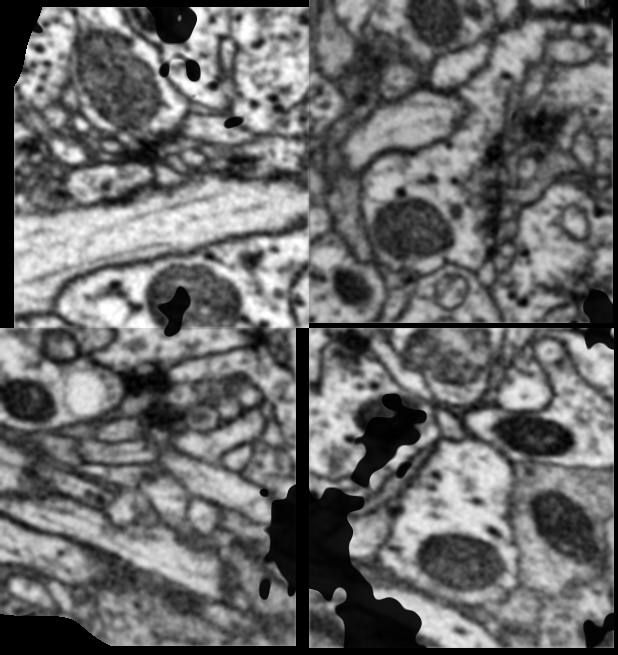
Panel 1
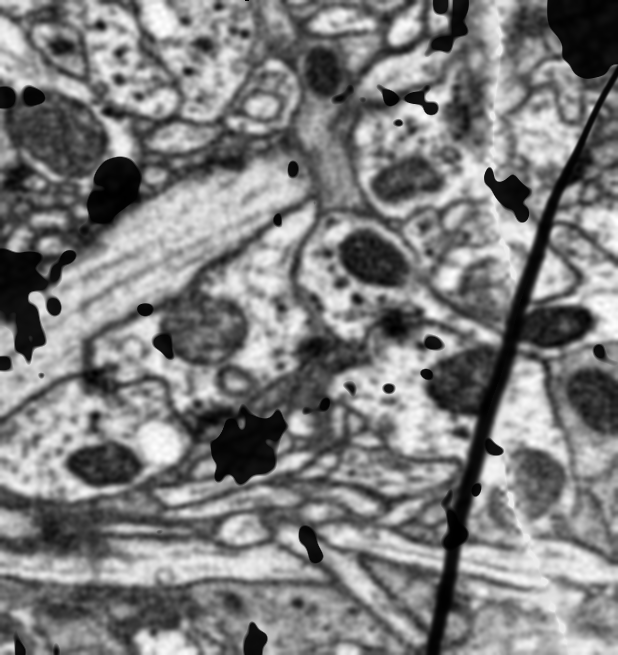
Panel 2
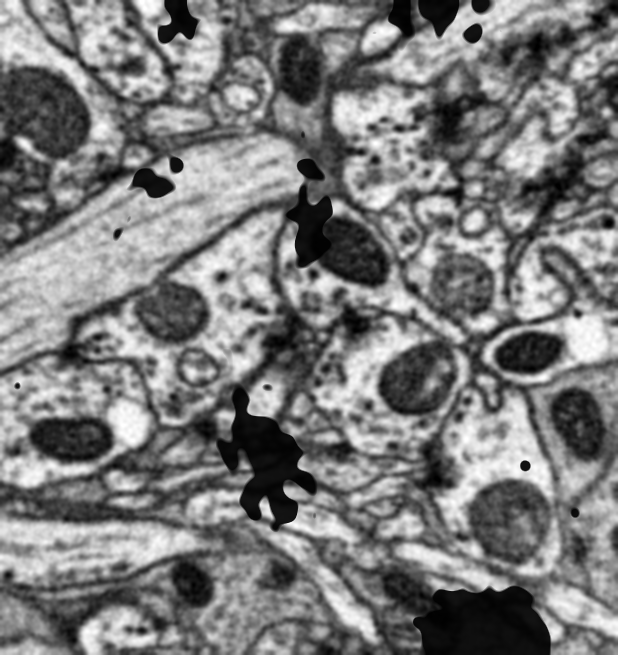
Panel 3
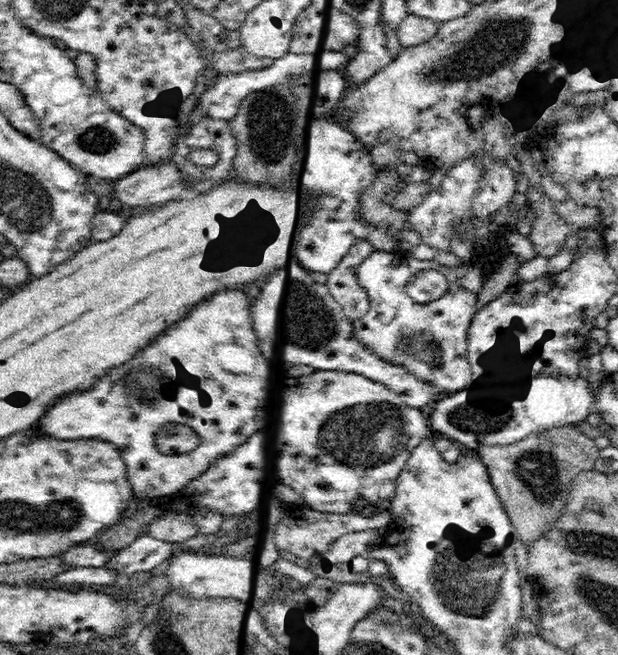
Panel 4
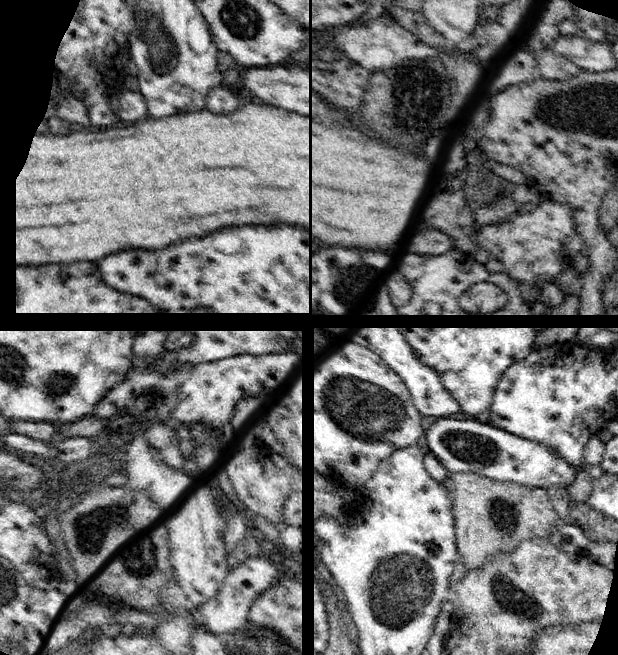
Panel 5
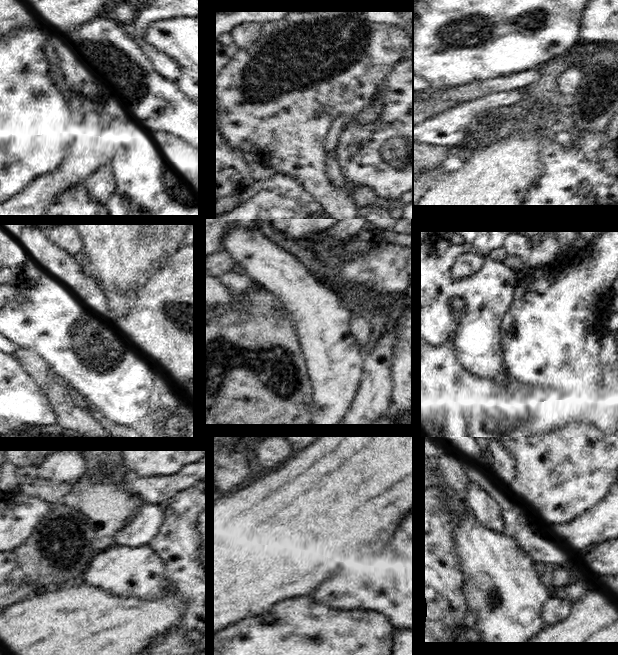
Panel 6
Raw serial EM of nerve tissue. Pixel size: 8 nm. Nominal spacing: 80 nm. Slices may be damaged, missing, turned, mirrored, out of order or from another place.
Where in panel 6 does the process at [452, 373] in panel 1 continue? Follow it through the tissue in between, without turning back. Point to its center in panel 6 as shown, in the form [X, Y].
[425, 270]

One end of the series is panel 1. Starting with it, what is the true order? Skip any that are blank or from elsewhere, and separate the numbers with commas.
1, 2, 3, 4, 5, 6

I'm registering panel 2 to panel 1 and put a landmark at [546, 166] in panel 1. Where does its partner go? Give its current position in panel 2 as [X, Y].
[524, 63]

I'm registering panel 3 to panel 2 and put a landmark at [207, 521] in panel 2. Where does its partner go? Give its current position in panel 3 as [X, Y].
[170, 505]

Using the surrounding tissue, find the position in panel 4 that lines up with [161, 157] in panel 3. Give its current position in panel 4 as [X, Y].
[126, 228]

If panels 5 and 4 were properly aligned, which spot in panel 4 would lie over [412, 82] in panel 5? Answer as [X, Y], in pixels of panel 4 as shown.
[259, 110]

